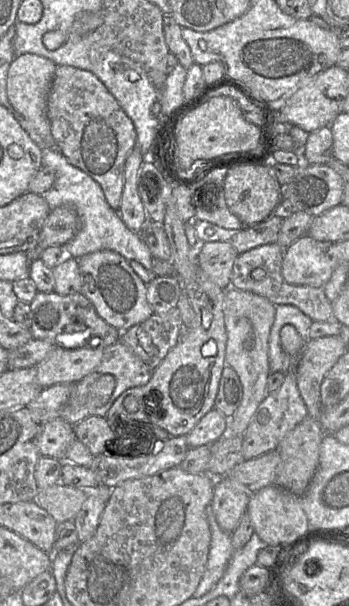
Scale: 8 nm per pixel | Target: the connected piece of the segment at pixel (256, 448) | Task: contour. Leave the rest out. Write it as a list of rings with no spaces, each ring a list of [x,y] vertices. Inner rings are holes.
[[[296,373],[286,374],[278,390],[267,393],[256,409],[242,435],[242,453],[245,460],[274,451],[281,440],[308,416],[306,405],[297,387]]]

